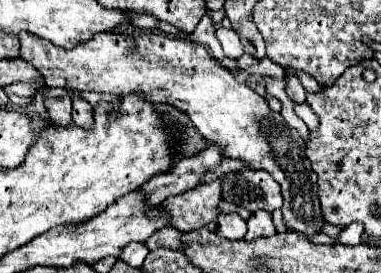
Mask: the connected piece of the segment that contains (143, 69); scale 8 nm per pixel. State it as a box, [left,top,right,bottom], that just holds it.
[20,33,326,239]

